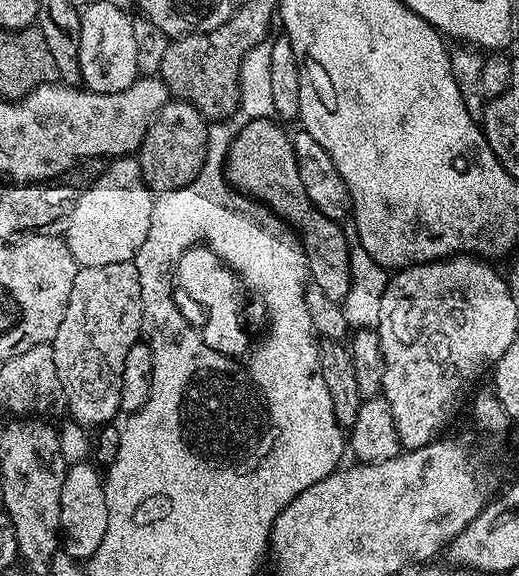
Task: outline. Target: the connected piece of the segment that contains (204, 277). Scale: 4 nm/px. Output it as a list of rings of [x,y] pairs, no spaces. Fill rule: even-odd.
[[[194,245],[191,248],[182,252],[181,257],[178,259],[178,264],[175,268],[175,281],[177,285],[184,289],[191,298],[203,306],[206,312],[206,323],[202,329],[202,340],[209,344],[212,350],[228,352],[236,352],[244,346],[244,338],[242,335],[247,331],[242,324],[242,287],[241,281],[233,271],[218,255],[206,245]]]

